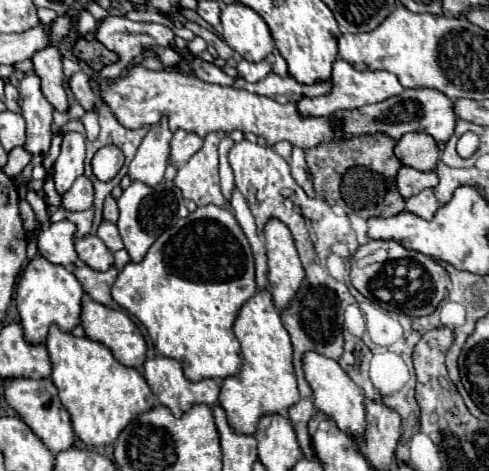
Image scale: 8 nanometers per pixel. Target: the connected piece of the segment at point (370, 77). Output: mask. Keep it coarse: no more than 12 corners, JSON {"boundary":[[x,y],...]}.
{"boundary":[[341,57],[332,89],[303,97],[305,115],[331,115],[405,91],[389,71],[357,71]]}

